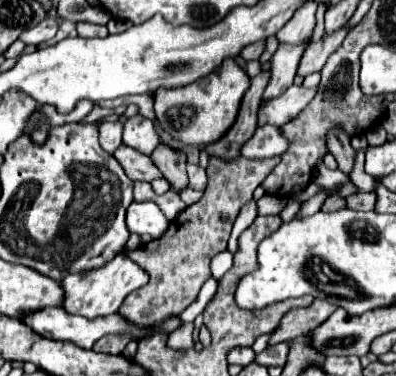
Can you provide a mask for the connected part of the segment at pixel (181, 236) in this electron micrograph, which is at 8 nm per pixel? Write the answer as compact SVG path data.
M217 156L209 158L207 188L203 198L187 206L179 214L181 220L173 220L161 238L143 244L129 254L131 260L149 272L149 284L137 292L131 292L121 304L119 312L131 312L131 322L137 326L151 326L165 320L169 314L181 314L197 298L201 284L211 274L211 258L227 248L227 240L239 210L251 202L253 190L265 180L277 162L277 156L267 160L247 160L243 156L233 160Z

